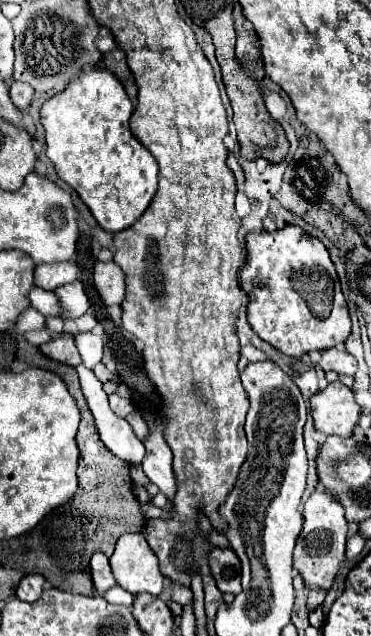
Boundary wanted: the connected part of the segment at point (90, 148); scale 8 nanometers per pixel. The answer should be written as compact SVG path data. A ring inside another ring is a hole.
M89 68L87 72L79 72L63 92L55 94L41 108L41 124L47 138L47 156L55 164L57 176L79 194L99 226L107 232L129 228L145 212L153 194L157 192L159 166L151 152L131 134L131 114L133 104L127 98L123 84L107 68Z

